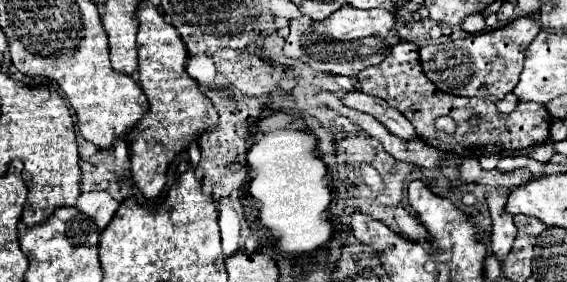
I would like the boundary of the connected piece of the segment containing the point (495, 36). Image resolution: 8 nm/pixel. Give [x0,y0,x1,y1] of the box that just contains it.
[418,18,540,98]

